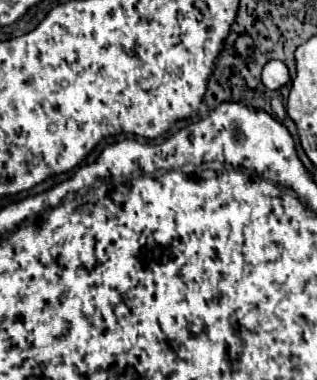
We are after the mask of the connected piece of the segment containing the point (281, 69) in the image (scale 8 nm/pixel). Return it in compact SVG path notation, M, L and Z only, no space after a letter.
M267 61L261 73L261 81L267 89L279 89L289 81L289 69L283 61Z

